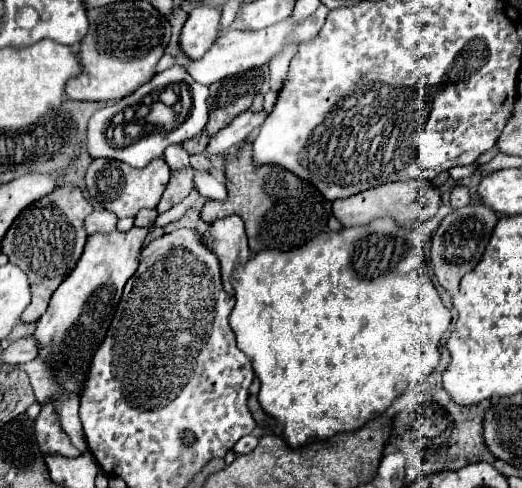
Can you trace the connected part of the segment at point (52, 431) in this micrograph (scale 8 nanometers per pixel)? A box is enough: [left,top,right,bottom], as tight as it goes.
[35,403,81,457]

